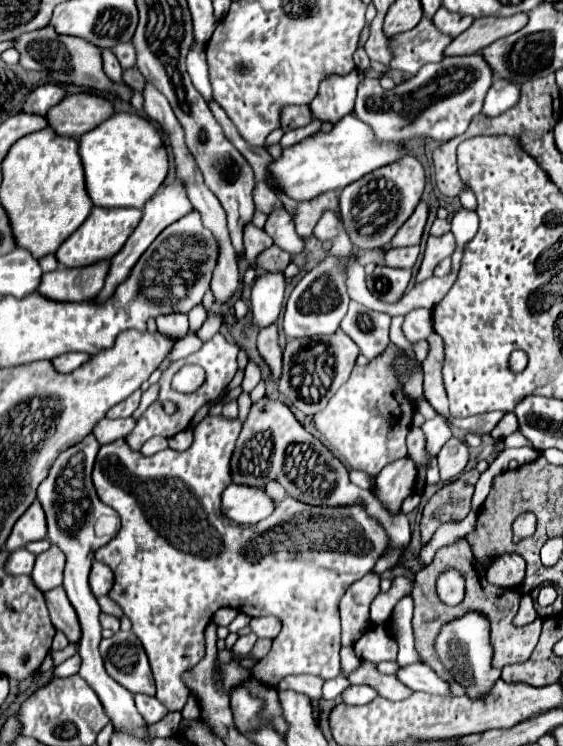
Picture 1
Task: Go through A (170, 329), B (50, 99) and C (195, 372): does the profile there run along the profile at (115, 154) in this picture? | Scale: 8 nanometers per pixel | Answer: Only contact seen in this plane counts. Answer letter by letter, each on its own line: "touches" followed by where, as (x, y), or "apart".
A: apart
B: apart
C: apart

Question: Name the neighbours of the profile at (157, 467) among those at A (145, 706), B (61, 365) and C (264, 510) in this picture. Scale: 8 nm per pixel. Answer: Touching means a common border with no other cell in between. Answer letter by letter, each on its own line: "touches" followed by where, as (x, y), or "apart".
A: touches (161, 703)
B: apart
C: touches (236, 521)

